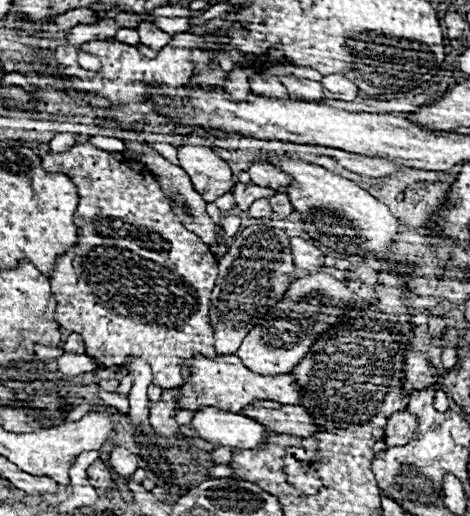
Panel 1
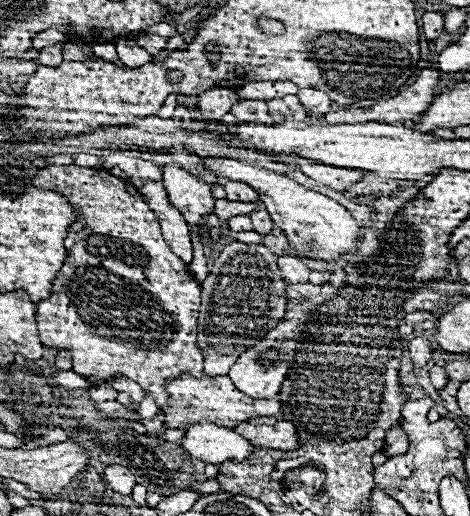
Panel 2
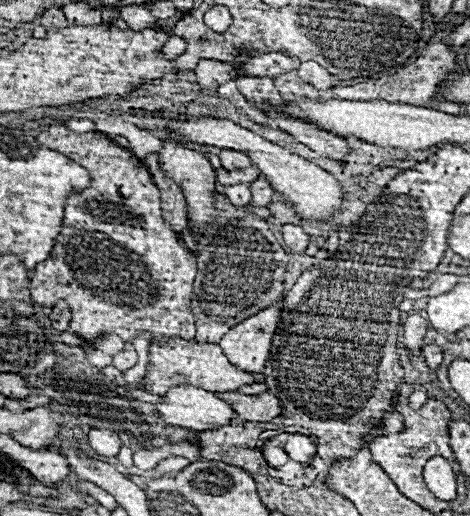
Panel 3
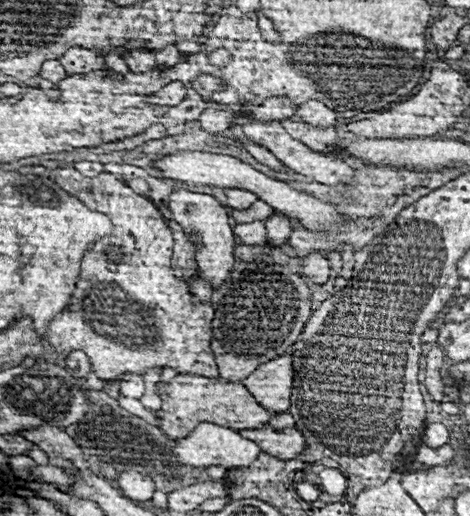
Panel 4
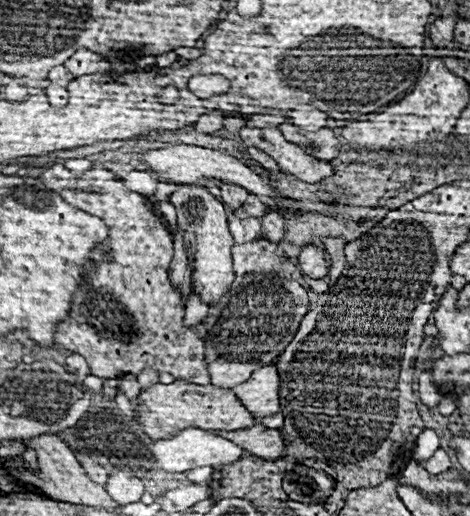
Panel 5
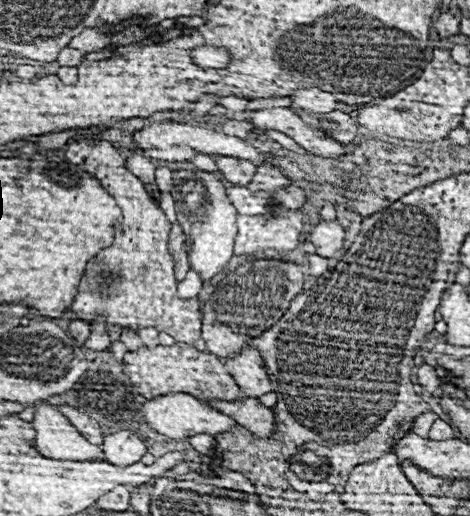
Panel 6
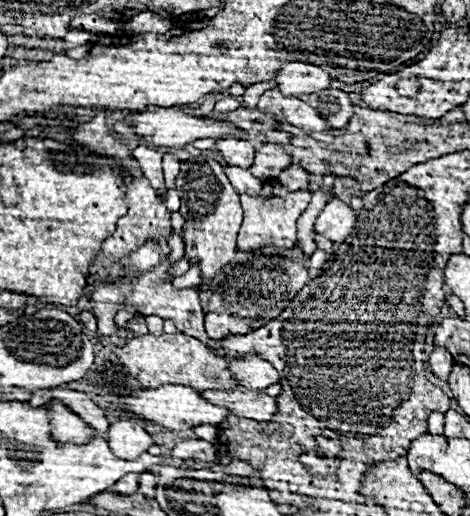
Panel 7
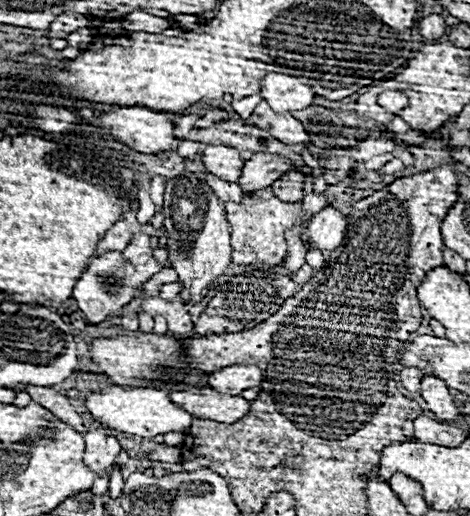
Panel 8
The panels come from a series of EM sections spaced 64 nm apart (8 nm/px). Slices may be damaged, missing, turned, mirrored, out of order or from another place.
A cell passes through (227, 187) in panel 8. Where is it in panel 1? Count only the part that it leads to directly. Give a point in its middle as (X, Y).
(261, 208)

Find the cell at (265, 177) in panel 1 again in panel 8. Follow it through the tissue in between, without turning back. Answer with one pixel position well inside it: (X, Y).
(226, 161)

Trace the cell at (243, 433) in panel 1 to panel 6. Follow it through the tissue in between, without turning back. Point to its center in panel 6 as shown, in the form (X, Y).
(177, 417)

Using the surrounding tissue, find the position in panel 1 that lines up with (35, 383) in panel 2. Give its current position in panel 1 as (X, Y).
(47, 367)

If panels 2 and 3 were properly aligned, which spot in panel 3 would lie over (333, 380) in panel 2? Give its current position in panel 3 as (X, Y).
(325, 353)

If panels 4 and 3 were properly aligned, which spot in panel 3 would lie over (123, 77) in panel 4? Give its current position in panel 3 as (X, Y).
(121, 33)

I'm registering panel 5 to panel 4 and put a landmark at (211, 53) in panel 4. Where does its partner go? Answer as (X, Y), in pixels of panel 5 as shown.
(207, 57)

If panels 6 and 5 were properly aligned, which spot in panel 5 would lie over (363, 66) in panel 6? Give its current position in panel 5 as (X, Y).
(355, 81)

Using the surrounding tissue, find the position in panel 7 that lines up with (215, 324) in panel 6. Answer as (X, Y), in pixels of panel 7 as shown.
(218, 316)

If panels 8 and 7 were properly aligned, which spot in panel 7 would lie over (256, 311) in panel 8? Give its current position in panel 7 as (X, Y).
(265, 307)

